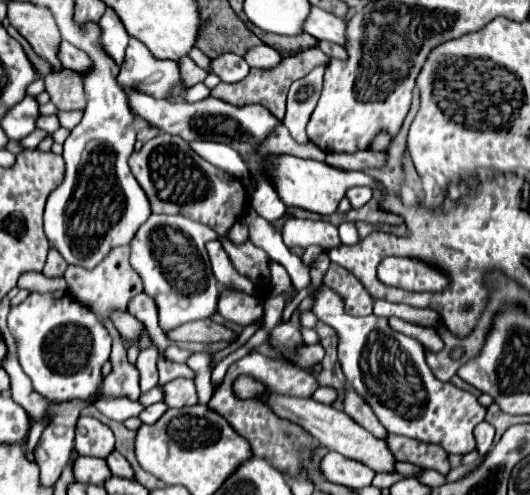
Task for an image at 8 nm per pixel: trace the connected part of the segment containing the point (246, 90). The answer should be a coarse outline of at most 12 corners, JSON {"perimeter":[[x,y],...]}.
{"perimeter":[[316,48],[282,58],[274,68],[250,68],[220,82],[210,96],[234,106],[262,104],[278,120],[286,94],[328,56]]}

